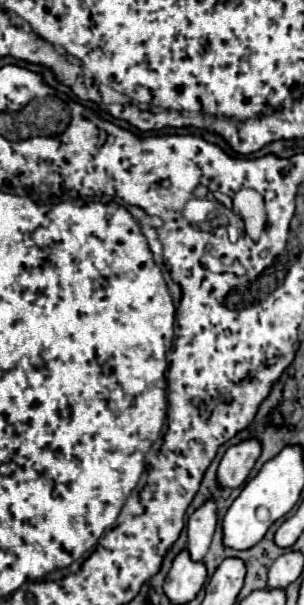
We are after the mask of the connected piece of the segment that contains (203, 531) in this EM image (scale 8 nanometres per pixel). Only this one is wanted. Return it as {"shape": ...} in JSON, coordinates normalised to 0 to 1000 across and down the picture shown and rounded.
{"shape":[[[674,826],[668,836],[655,836],[615,863],[622,876],[622,912],[635,926],[668,926],[674,912],[688,909],[701,879],[714,869],[714,830],[707,826]]]}

